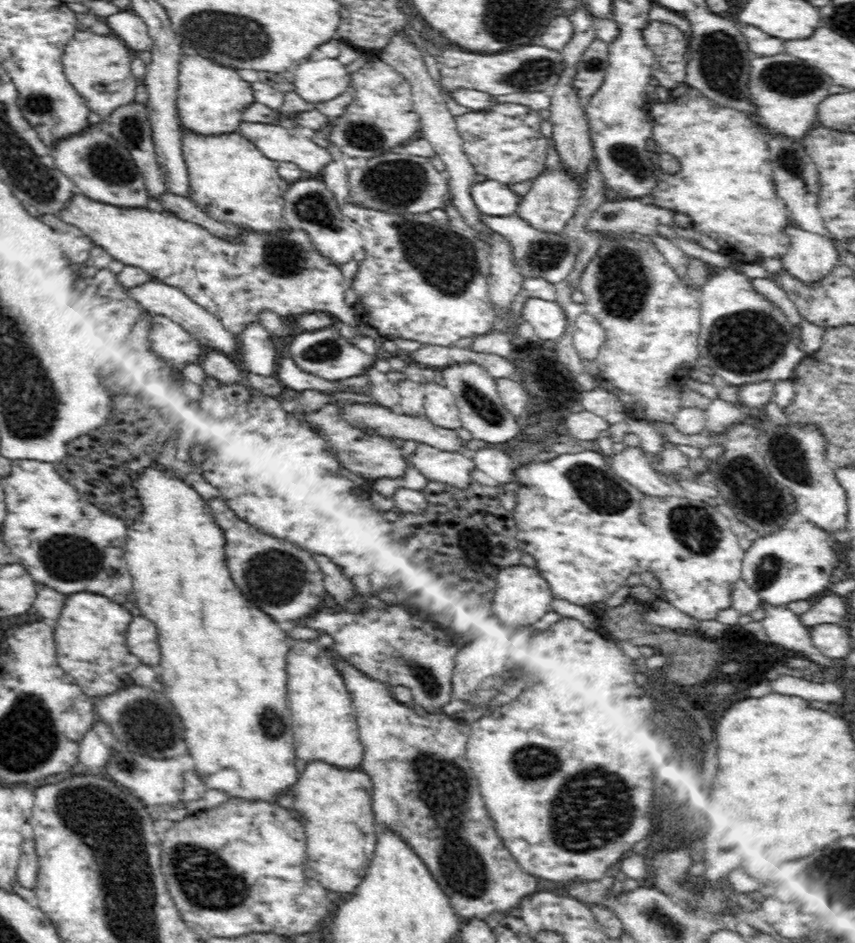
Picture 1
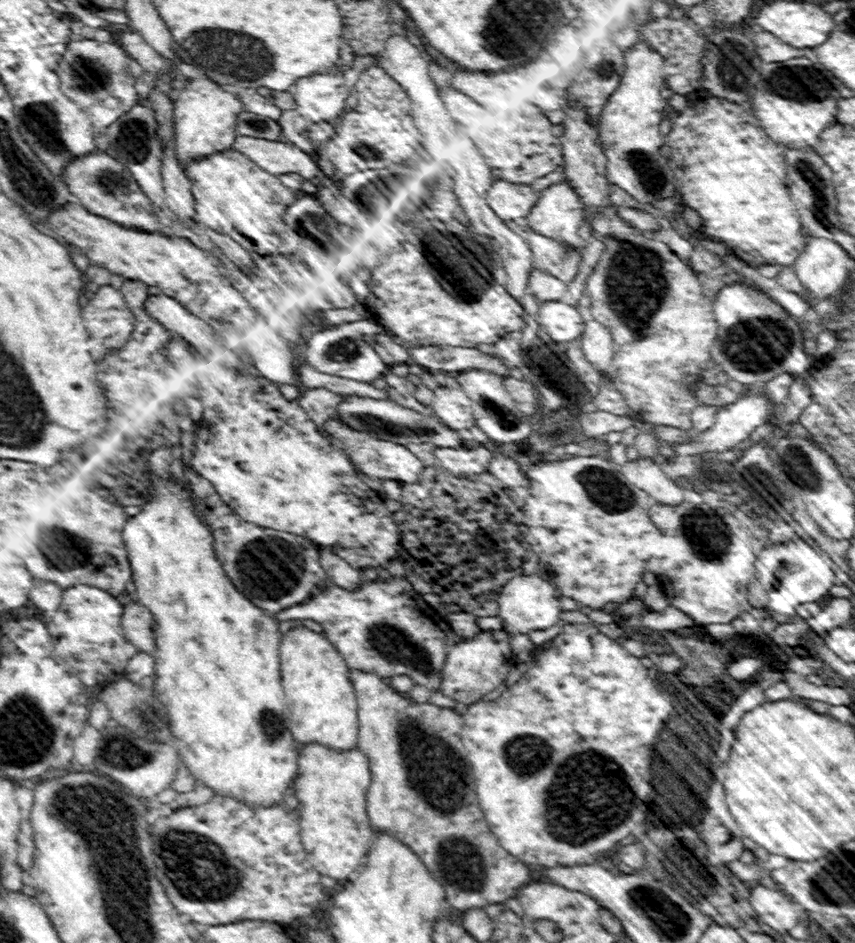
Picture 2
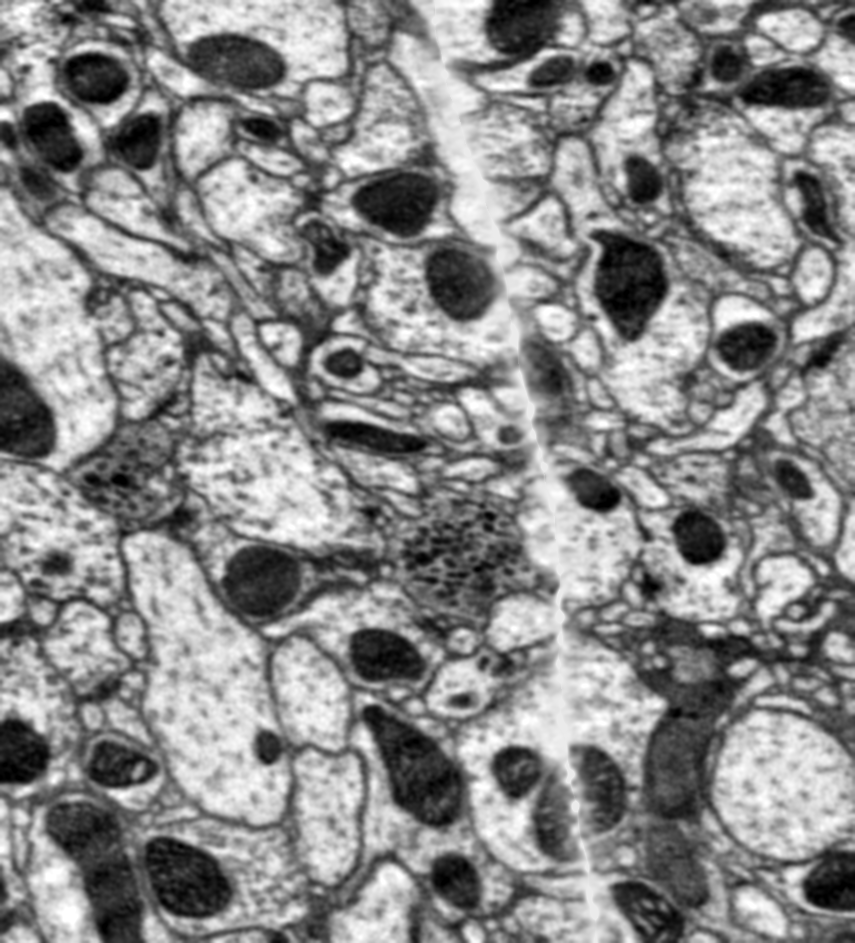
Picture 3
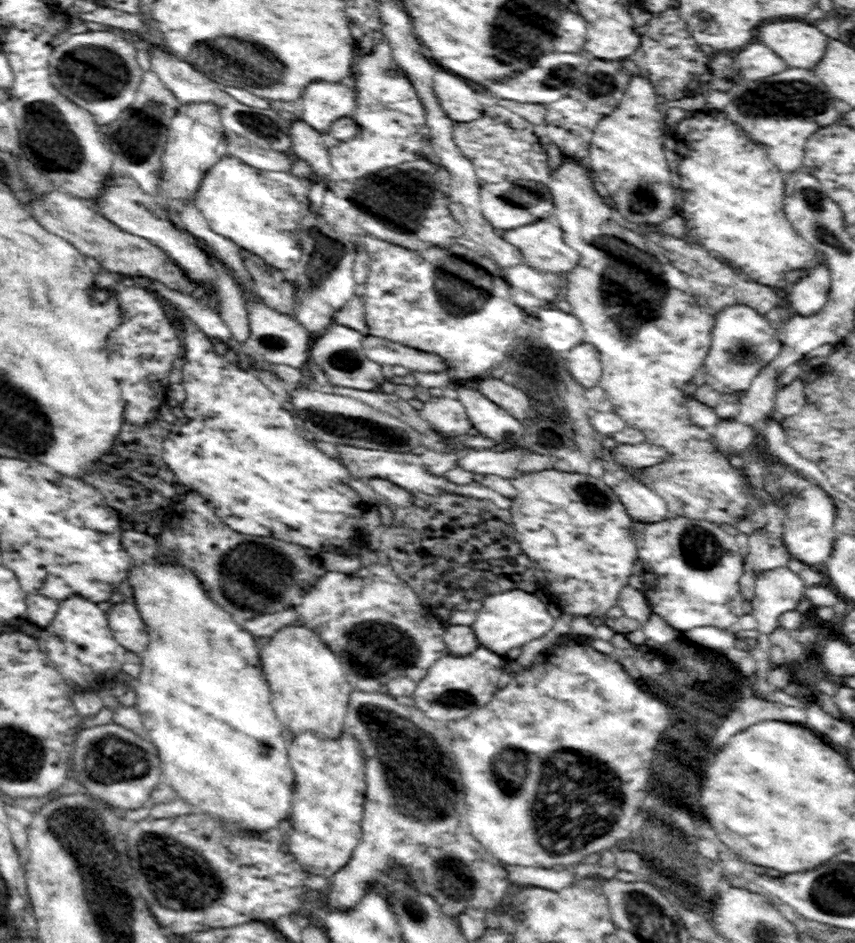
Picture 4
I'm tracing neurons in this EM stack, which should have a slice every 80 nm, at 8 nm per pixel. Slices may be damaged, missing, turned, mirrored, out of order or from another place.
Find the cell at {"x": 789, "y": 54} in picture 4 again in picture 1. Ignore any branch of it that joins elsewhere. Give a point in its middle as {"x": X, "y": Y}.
{"x": 776, "y": 13}

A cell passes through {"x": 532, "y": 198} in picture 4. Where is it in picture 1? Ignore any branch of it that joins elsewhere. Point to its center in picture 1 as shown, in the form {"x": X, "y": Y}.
{"x": 494, "y": 198}

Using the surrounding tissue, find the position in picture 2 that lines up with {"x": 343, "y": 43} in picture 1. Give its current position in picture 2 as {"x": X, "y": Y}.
{"x": 344, "y": 54}

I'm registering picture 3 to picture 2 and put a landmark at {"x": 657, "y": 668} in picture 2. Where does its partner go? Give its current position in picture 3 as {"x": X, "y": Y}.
{"x": 650, "y": 667}

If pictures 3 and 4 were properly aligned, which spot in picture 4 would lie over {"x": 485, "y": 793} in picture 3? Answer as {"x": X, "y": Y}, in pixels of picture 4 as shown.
{"x": 484, "y": 787}

